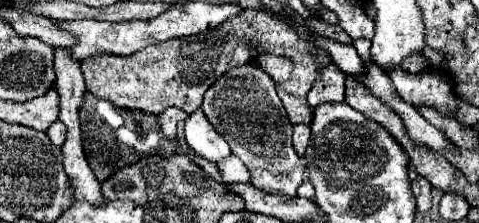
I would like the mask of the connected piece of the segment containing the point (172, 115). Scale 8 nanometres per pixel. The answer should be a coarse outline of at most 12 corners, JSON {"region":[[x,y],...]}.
{"region":[[166,108],[158,126],[166,138],[176,136],[176,124],[186,120],[180,108]]}

